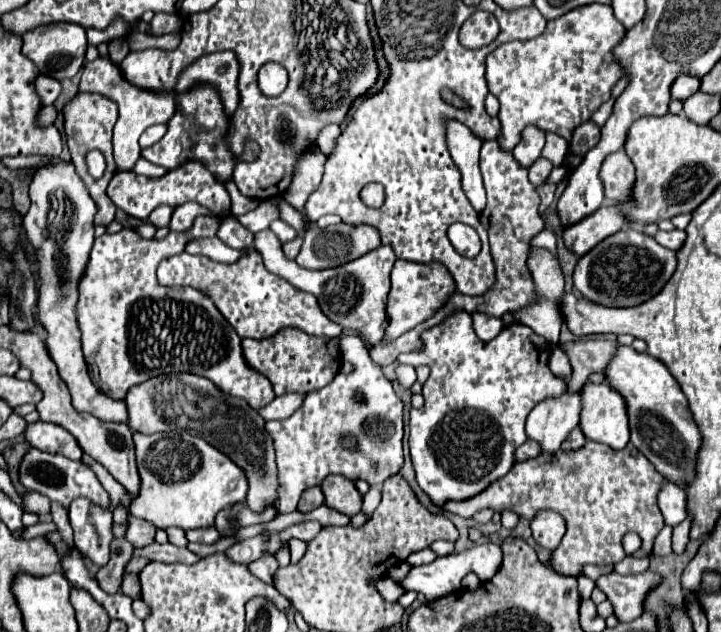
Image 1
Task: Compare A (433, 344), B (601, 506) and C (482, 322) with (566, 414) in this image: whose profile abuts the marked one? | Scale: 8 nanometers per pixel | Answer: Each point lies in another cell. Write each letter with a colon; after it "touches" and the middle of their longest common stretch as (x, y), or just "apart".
A: touches (534, 406)
B: touches (551, 452)
C: apart

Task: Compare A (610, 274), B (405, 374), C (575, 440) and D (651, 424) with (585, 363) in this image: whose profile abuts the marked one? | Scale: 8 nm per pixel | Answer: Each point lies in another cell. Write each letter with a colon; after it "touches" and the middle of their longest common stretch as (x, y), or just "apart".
A: apart
B: apart
C: apart
D: touches (611, 359)

